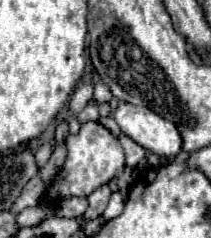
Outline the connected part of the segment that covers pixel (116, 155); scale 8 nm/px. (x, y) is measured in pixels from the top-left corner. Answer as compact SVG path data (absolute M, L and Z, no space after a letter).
M98 121L84 123L78 135L70 133L66 137L66 149L68 149L66 161L44 193L46 203L54 207L58 207L60 201L70 199L70 197L88 197L96 187L118 177L124 169L124 151L122 151L120 141Z

